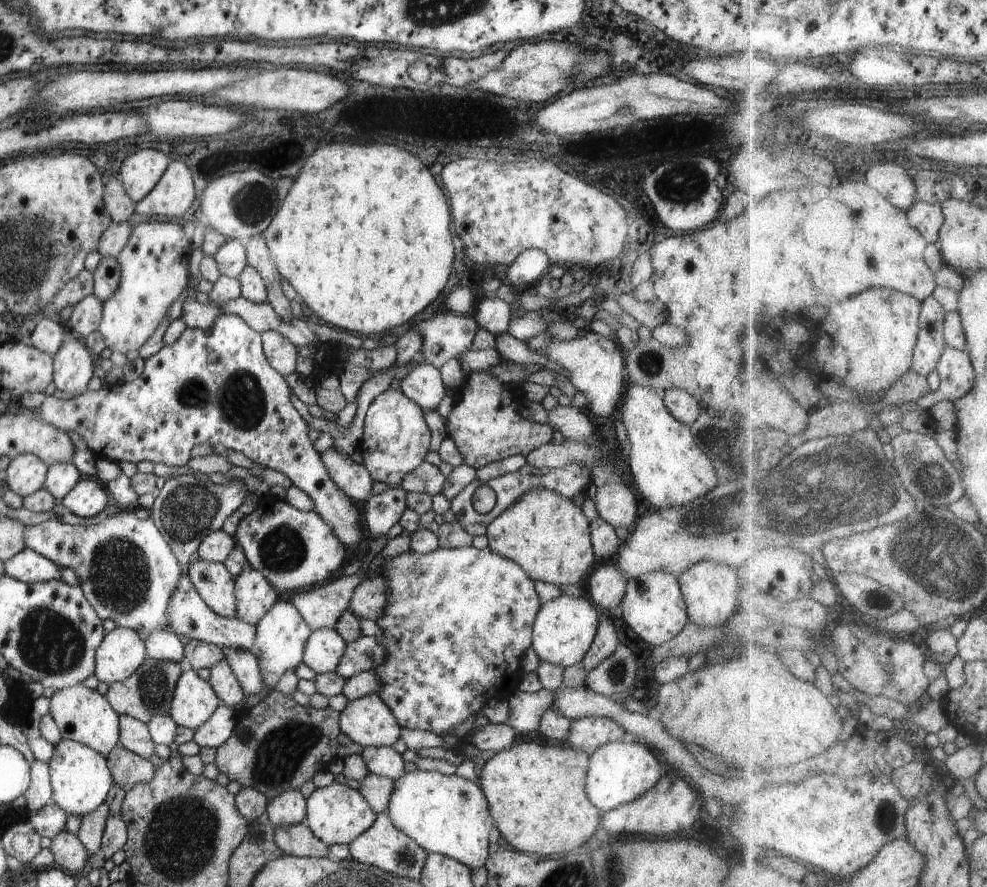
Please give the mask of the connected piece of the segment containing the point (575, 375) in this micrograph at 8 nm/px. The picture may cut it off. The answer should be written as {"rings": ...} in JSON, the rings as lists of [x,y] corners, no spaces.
{"rings":[[[594,331],[584,334],[582,338],[574,338],[570,342],[548,336],[546,332],[540,332],[532,338],[528,338],[525,344],[528,349],[543,354],[546,358],[554,360],[558,366],[562,366],[568,372],[570,382],[578,392],[586,395],[586,408],[589,414],[610,418],[616,410],[616,403],[622,400],[624,394],[625,360],[623,351],[607,336]]]}

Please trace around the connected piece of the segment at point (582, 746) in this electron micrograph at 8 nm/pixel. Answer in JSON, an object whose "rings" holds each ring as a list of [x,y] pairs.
{"rings":[[[586,716],[572,720],[568,732],[569,746],[591,755],[600,746],[622,741],[625,730],[612,718]]]}

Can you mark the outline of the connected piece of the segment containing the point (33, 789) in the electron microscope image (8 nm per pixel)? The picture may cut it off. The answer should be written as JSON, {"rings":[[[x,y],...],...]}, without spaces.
{"rings":[[[34,760],[30,764],[30,778],[30,786],[24,792],[21,801],[28,808],[30,814],[33,814],[52,802],[49,764],[42,760]]]}

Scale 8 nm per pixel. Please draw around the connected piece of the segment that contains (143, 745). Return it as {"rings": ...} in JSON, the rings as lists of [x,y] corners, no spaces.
{"rings":[[[120,716],[120,738],[118,740],[118,746],[134,752],[142,758],[148,759],[154,754],[154,742],[150,732],[148,732],[148,726],[146,723],[140,722],[138,719]]]}

